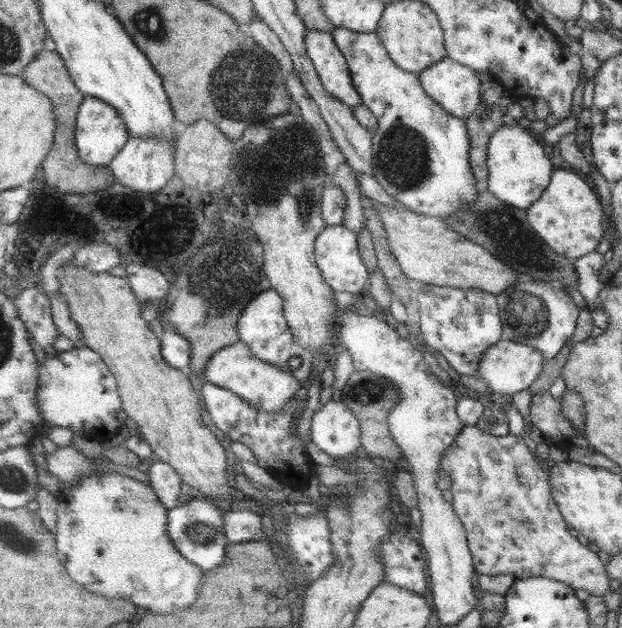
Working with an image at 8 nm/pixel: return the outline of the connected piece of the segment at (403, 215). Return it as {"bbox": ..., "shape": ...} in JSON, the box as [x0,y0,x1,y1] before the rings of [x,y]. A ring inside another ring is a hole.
{"bbox":[374,200,523,295],"shape":[[[374,200],[374,205],[377,216],[386,228],[388,243],[409,278],[437,286],[482,288],[496,295],[523,280],[519,276],[520,272],[489,254],[488,250],[474,240],[455,232],[446,222],[413,212],[403,204],[385,206]]]}

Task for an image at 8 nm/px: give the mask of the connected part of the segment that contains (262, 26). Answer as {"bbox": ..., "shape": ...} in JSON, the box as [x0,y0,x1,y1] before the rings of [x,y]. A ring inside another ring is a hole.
{"bbox":[243,15,295,74],"shape":[[[257,15],[251,22],[245,24],[243,31],[280,62],[284,74],[295,72],[291,53],[286,49],[280,36],[261,17]]]}

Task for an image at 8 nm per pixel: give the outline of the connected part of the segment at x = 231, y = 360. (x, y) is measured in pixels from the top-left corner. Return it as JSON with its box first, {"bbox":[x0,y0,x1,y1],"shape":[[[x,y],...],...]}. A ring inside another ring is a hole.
{"bbox":[204,341,304,414],"shape":[[[241,341],[215,352],[205,367],[204,380],[209,380],[217,386],[238,394],[249,405],[256,409],[263,409],[267,414],[279,412],[291,399],[302,394],[304,389],[296,376],[285,372],[276,364],[256,357],[247,344]]]}

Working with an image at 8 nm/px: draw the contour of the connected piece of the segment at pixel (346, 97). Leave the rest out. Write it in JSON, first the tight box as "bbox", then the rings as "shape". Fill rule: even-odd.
{"bbox":[306,30,363,108],"shape":[[[308,30],[306,49],[327,92],[352,108],[363,103],[362,96],[353,83],[346,56],[331,32]]]}

